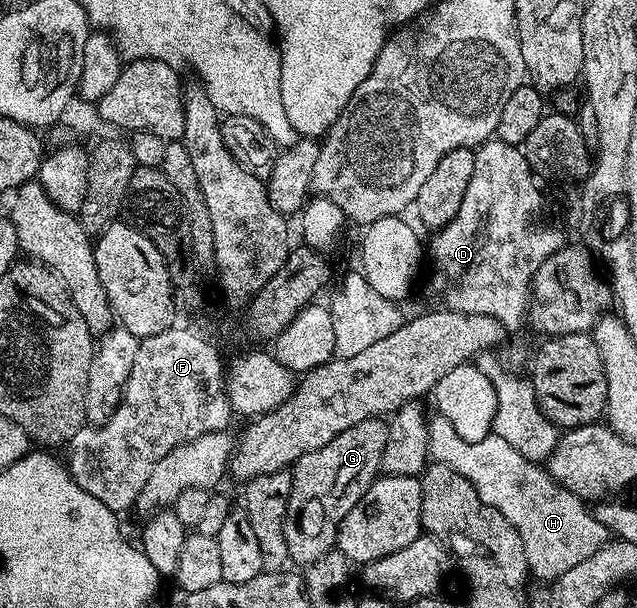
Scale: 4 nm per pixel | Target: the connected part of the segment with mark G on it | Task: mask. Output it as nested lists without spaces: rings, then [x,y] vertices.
[[[385,418],[365,419],[360,425],[352,425],[352,429],[344,429],[324,449],[316,453],[304,453],[292,468],[292,493],[288,497],[288,509],[284,517],[284,537],[288,541],[288,553],[296,564],[307,565],[324,557],[329,551],[335,550],[338,541],[338,530],[342,519],[352,513],[356,501],[368,493],[374,480],[379,478],[382,471],[382,454],[388,441],[390,428]]]

